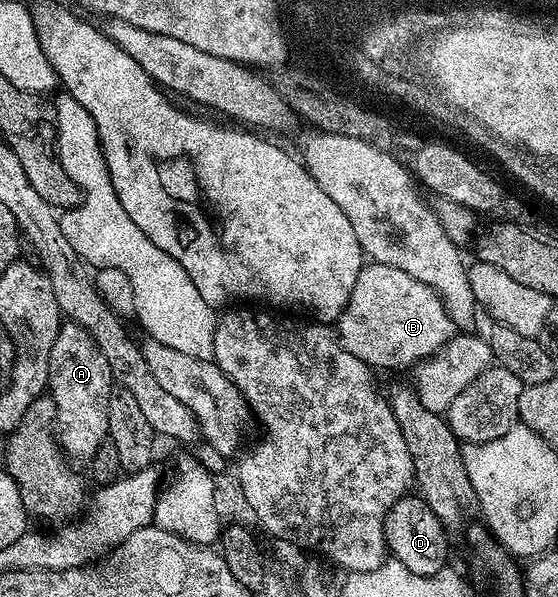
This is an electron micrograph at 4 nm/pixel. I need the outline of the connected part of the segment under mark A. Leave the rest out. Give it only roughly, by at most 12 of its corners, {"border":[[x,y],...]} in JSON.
{"border":[[62,324],[48,396],[57,444],[88,463],[109,435],[115,387],[83,327]]}

